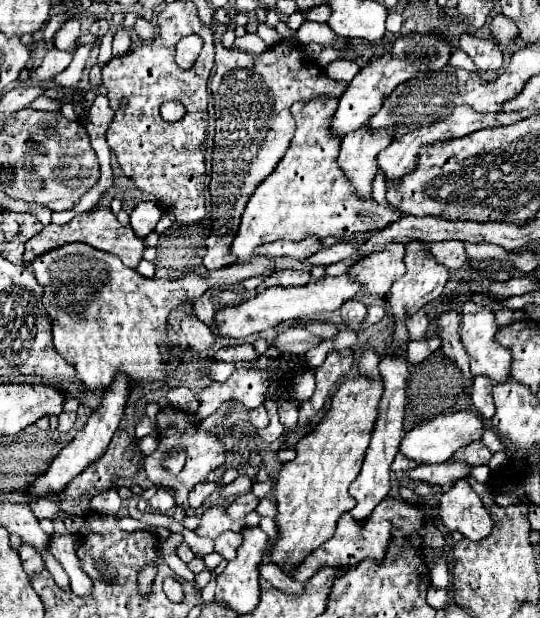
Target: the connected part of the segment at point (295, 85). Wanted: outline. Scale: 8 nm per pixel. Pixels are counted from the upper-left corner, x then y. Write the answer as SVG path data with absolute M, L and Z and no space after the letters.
M280 41L266 49L262 55L248 55L238 49L226 49L222 43L216 43L216 65L210 81L216 109L216 139L214 139L214 159L212 159L212 181L210 181L210 197L212 197L212 231L206 239L206 269L220 269L238 261L230 253L230 241L234 241L240 217L244 207L256 187L274 171L278 161L284 157L288 143L294 135L294 117L290 113L290 105L296 101L312 101L322 95L340 97L346 89L344 81L330 79L318 63L308 59L300 43Z

